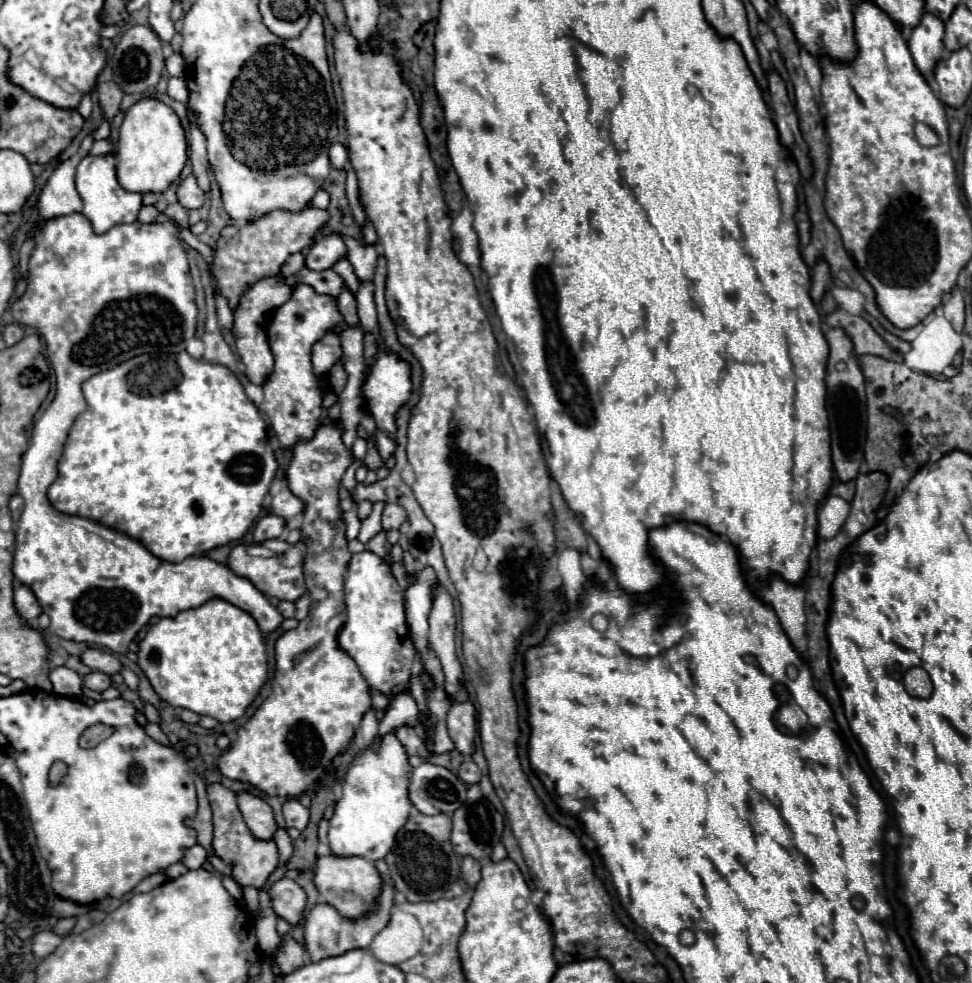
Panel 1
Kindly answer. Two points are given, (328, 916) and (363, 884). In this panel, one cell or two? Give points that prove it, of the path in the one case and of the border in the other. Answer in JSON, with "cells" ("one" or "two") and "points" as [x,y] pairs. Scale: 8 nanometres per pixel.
{"cells":"two","points":[[321,902],[330,904],[345,918],[355,919],[364,915],[365,912],[373,908],[374,899],[380,894],[382,876],[377,868]]}

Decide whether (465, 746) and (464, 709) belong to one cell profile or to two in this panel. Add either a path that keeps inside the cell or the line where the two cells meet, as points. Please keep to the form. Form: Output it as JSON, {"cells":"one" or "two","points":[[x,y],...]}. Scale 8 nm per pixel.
{"cells":"one","points":[[462,741],[465,729]]}

